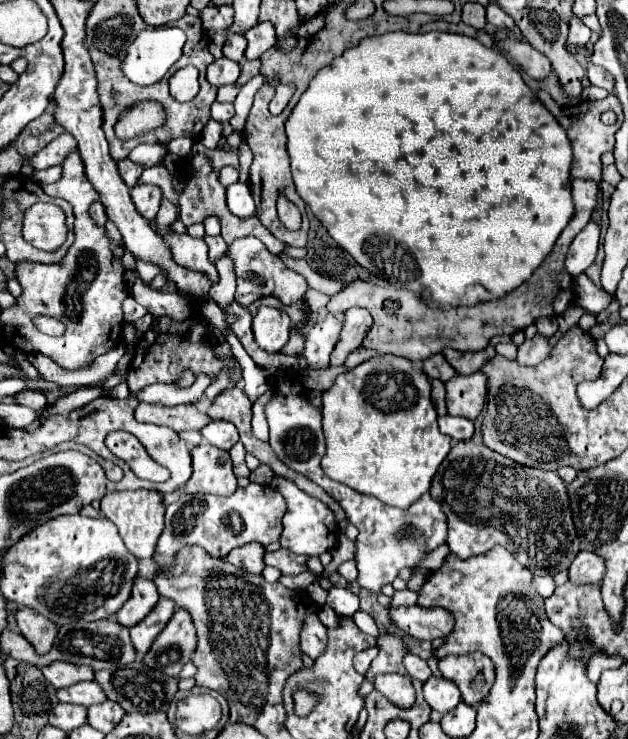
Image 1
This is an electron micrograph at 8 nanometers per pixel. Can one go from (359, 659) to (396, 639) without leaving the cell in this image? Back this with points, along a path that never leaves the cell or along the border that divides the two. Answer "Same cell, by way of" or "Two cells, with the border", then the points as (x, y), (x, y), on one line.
Two cells, with the border (363, 675), (366, 675), (367, 669), (370, 667), (372, 660), (376, 658), (377, 653), (379, 652), (378, 647), (374, 644)

